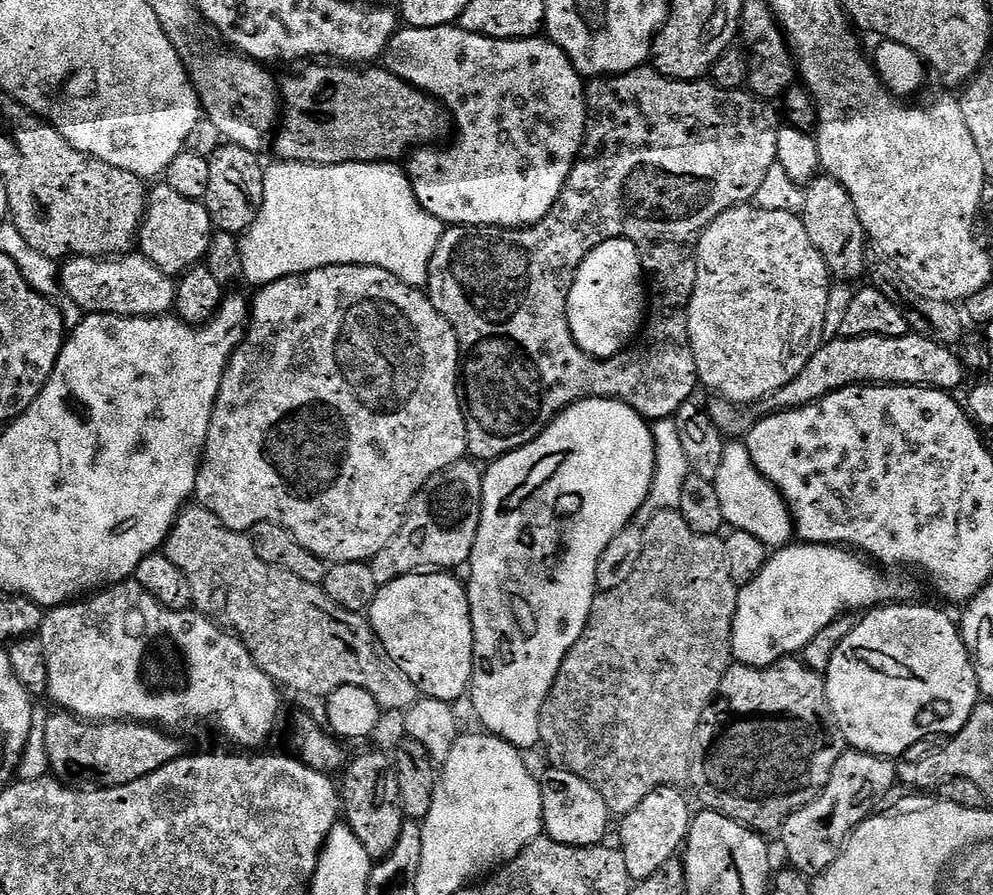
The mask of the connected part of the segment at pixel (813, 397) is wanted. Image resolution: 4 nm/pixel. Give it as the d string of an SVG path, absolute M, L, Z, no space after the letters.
M909 334L902 338L844 336L839 339L817 347L804 369L781 392L770 397L773 409L787 410L814 404L828 393L849 388L851 384L909 384L912 388L953 390L964 380L964 368L952 353L955 351L924 334Z

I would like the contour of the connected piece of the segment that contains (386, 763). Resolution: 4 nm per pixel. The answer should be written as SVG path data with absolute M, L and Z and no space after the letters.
M378 752L360 754L345 765L343 776L342 782L340 781L340 797L344 822L362 842L368 856L378 862L397 844L406 823L391 759Z

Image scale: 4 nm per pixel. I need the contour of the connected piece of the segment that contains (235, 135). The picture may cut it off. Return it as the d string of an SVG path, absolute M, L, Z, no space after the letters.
M234 50L214 53L210 60L200 60L188 68L189 83L200 100L201 111L227 143L242 146L254 153L261 153L266 140L271 137L280 118L279 85L267 67Z

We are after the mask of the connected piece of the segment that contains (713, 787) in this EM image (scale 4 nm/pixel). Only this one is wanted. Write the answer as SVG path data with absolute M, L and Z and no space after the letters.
M785 658L775 660L772 664L767 664L765 668L752 668L749 664L733 663L726 670L722 678L715 698L702 714L698 726L694 730L692 739L692 771L690 773L690 788L696 791L696 796L701 800L705 809L713 812L721 812L723 816L729 816L730 819L745 824L753 832L761 834L775 833L780 825L784 823L785 818L794 814L804 804L809 804L816 793L824 788L834 770L834 762L838 762L842 751L842 740L838 735L838 729L832 719L832 711L828 705L828 692L824 689L824 676L821 673L810 670L800 658Z

